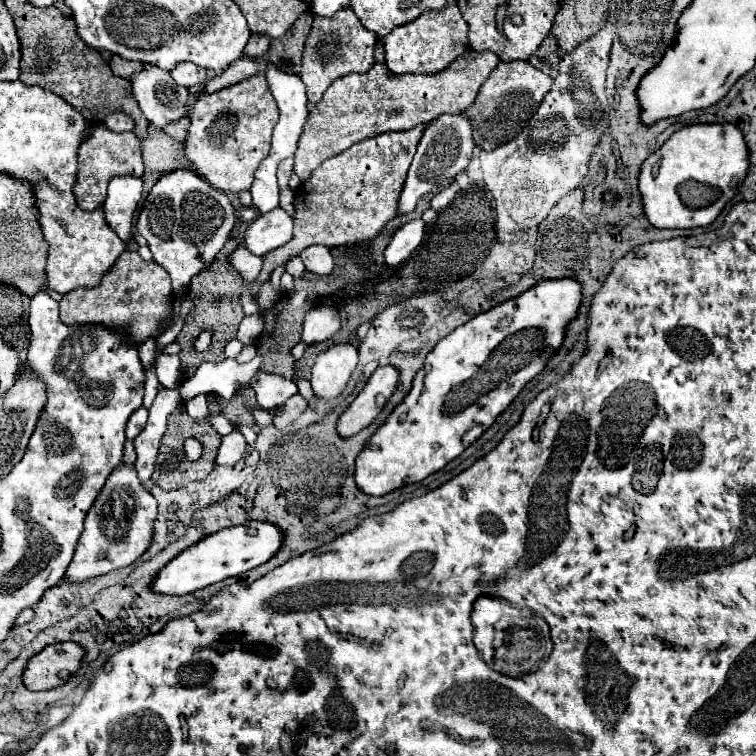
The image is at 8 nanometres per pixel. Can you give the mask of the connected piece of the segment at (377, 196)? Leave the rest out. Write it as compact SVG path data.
M420 124L406 132L378 134L374 138L356 142L356 146L350 146L342 154L328 158L328 162L322 162L312 172L312 178L300 184L294 194L294 238L264 256L262 272L252 292L258 294L260 284L270 278L270 272L292 256L298 256L306 246L324 244L332 248L374 238L384 224L396 216L396 198L400 196L400 188L404 186L406 172L424 128L426 126Z

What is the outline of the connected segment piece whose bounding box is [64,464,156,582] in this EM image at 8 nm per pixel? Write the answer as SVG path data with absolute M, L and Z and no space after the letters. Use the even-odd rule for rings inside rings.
M130 464L116 466L110 472L106 484L102 486L96 502L92 504L84 520L84 532L78 540L74 560L70 562L64 580L82 582L124 568L134 560L138 560L150 546L154 520L156 520L156 500L142 486L136 468Z

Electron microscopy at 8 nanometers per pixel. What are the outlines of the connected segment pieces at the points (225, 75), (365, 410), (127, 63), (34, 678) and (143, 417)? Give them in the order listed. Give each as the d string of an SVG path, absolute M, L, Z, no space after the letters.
M240 58L240 60L236 60L234 64L230 64L228 70L224 70L224 72L220 72L218 76L214 76L212 80L208 80L206 86L204 86L204 90L202 90L200 94L212 94L212 92L216 92L216 90L228 88L228 86L244 80L244 78L250 76L252 72L256 72L256 60L244 60L244 58Z
M392 366L376 368L376 372L368 378L360 394L354 398L354 402L338 418L336 432L342 438L350 438L362 428L366 428L380 414L380 410L396 390L396 384L398 372Z
M112 56L110 58L110 68L112 72L116 72L116 76L124 76L124 78L130 78L132 72L136 72L136 68L144 68L142 62L136 62L136 60L124 60L122 56Z
M50 644L48 648L44 648L28 660L22 674L22 684L28 690L56 688L80 668L82 656L84 650L78 644Z
M140 406L126 422L126 438L134 440L138 436L138 432L144 428L146 420L148 420L148 410L144 406Z

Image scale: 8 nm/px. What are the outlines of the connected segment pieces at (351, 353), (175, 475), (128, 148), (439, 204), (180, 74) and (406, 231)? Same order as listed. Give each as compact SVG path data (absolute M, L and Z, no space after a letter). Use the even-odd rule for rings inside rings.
M334 344L316 358L312 366L312 388L318 398L338 398L358 364L354 344Z
M180 404L170 416L168 416L168 428L160 440L160 452L158 452L158 458L156 458L156 468L154 468L154 474L152 474L152 482L162 486L164 490L176 490L180 486L186 486L188 482L192 480L202 480L206 478L212 468L214 468L214 460L216 460L216 454L218 454L218 446L220 446L220 436L218 432L214 430L214 426L210 424L208 418L204 420L194 420L188 416L184 404ZM186 438L196 438L200 440L202 444L202 456L200 460L194 460L190 462L184 454L184 440Z
M98 126L80 150L78 150L78 180L74 186L76 202L84 210L92 210L104 202L106 186L114 176L142 176L144 164L140 154L140 140L134 132L108 132L104 126Z
M452 184L452 186L440 190L440 192L432 198L430 208L432 208L432 210L444 210L444 208L454 200L454 196L456 196L458 192L460 192L460 186L456 186L456 184Z
M180 62L172 72L172 78L176 80L176 84L184 86L184 88L192 88L198 84L204 84L208 78L208 72L192 62Z
M412 220L408 224L404 224L402 228L396 230L396 234L392 236L390 244L384 250L386 256L386 264L396 266L400 262L404 262L410 252L422 242L424 236L424 222L422 220Z

